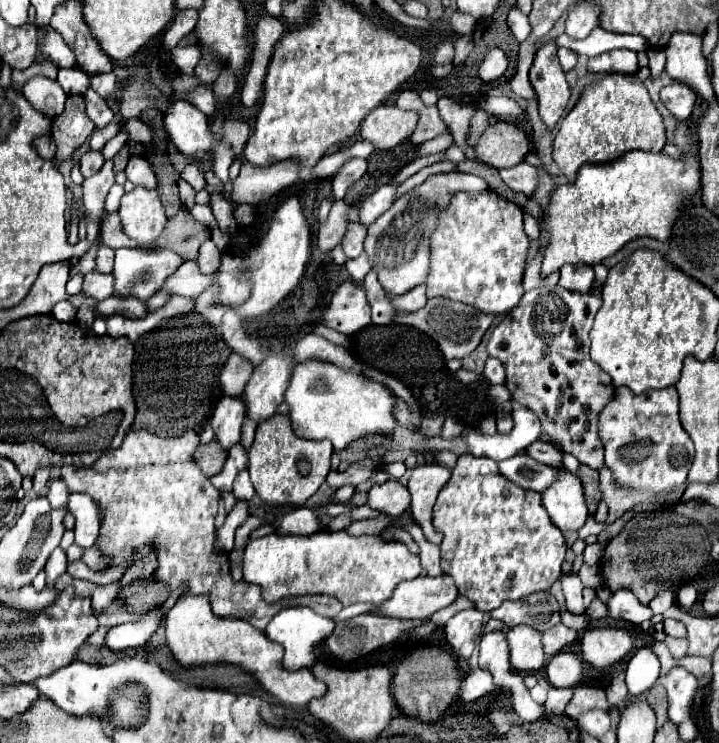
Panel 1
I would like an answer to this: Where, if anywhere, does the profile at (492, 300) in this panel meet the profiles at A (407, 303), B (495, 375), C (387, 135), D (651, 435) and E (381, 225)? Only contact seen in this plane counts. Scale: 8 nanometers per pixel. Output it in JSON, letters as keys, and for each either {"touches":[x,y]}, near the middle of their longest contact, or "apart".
{"A":{"touches":[425,291]},"B":"apart","C":"apart","D":"apart","E":{"touches":[436,222]}}

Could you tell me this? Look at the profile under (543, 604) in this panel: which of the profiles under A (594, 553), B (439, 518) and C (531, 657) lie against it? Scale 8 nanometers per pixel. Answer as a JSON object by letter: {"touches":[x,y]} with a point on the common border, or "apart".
{"A":"apart","B":{"touches":[517,599]},"C":{"touches":[526,625]}}

